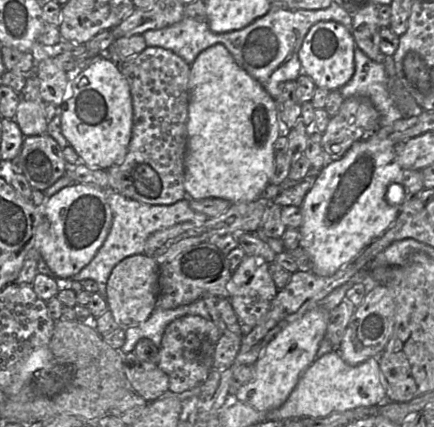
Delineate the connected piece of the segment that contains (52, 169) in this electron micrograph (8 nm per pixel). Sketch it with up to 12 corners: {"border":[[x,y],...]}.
{"border":[[47,133],[24,137],[16,169],[45,191],[68,168]]}

